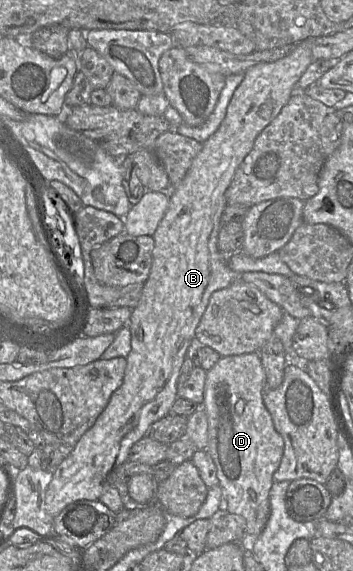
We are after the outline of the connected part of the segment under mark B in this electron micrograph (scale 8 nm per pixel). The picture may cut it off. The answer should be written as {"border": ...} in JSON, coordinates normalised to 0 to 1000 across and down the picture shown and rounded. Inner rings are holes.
{"border":[[[873,67],[839,77],[807,100],[776,109],[728,112],[691,128],[683,147],[666,158],[643,187],[640,201],[615,229],[575,252],[564,270],[513,320],[479,336],[479,361],[433,410],[436,436],[422,483],[405,499],[391,534],[374,541],[365,560],[371,615],[343,676],[314,697],[266,744],[218,774],[207,790],[153,825],[150,839],[127,865],[130,895],[147,905],[164,904],[195,883],[227,876],[280,876],[317,827],[363,807],[374,781],[411,765],[431,743],[484,723],[501,699],[501,667],[535,606],[558,601],[552,578],[584,541],[603,511],[635,506],[666,494],[714,497],[768,527],[833,557],[853,560],[881,553],[878,543],[856,531],[856,513],[830,494],[793,480],[751,476],[660,475],[618,434],[618,410],[626,378],[643,361],[637,338],[652,326],[671,294],[711,264],[725,240],[790,200],[870,117],[890,107],[881,74]]]}

